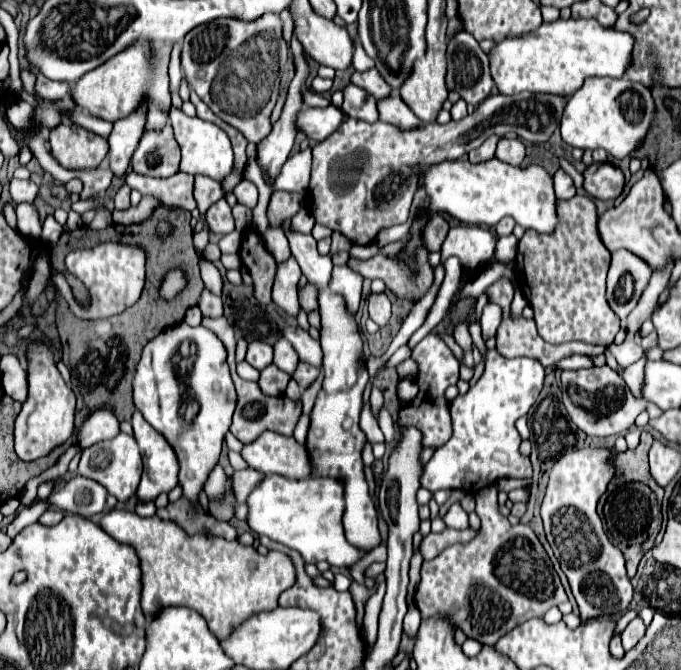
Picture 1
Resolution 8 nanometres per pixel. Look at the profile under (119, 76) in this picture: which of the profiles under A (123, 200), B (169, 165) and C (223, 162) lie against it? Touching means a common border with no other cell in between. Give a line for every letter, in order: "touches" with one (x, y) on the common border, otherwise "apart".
A: apart
B: touches (158, 129)
C: touches (168, 114)

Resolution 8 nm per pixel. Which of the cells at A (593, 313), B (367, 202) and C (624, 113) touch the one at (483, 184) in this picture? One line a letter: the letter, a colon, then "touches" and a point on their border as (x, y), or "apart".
A: touches (554, 229)
B: touches (441, 163)
C: apart

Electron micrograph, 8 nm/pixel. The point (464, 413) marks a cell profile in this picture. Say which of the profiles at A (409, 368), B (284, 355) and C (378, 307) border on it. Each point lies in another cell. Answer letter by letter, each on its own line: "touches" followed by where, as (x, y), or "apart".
A: apart
B: apart
C: apart

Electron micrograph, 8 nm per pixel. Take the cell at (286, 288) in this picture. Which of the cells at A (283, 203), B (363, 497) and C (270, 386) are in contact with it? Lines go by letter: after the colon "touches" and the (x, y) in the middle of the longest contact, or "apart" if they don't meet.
A: apart
B: touches (297, 263)
C: apart

